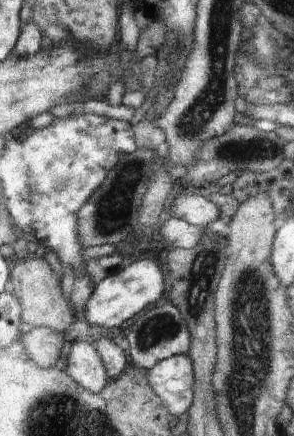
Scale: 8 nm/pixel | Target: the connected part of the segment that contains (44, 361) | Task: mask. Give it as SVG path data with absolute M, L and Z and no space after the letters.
M37 326L28 331L22 344L29 355L42 368L60 365L60 357L65 345L65 335L45 326Z

